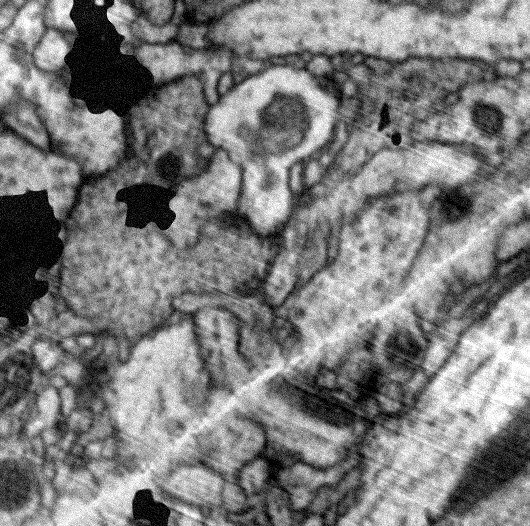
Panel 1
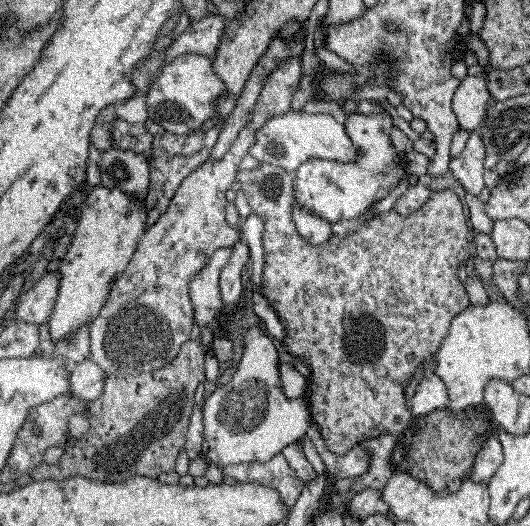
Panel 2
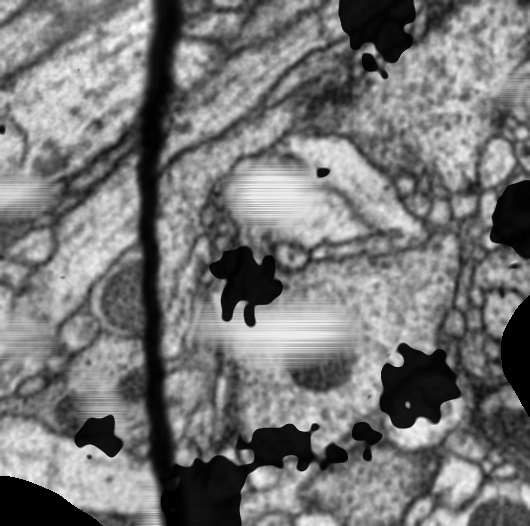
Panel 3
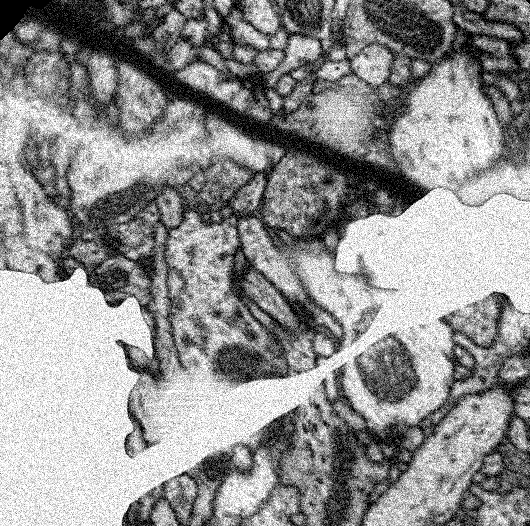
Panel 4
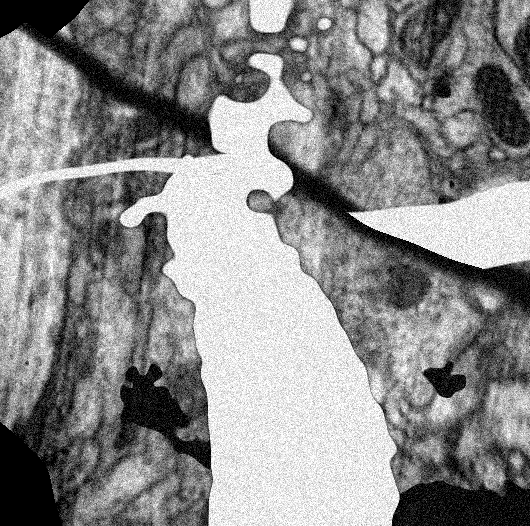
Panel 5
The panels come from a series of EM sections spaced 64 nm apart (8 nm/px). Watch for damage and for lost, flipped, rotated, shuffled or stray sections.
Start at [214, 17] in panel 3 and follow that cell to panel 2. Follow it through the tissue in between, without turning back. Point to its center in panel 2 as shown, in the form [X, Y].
[201, 36]

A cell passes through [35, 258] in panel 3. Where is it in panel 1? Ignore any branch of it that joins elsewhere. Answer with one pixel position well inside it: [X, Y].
[474, 262]

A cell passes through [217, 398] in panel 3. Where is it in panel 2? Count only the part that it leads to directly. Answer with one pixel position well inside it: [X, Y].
[293, 386]

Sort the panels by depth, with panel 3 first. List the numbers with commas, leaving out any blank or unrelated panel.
3, 2, 5, 4, 1

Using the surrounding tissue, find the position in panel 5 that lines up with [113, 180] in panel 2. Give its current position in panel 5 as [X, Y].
[101, 250]

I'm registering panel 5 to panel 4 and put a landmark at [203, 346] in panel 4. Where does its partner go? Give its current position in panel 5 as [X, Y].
[167, 369]

